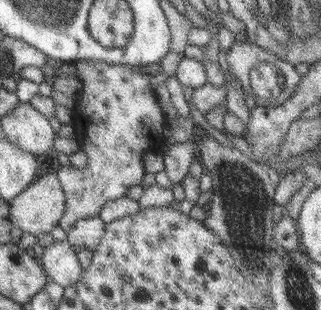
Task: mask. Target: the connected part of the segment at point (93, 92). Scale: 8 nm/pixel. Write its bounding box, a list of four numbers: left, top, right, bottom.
[57,60,166,233]

